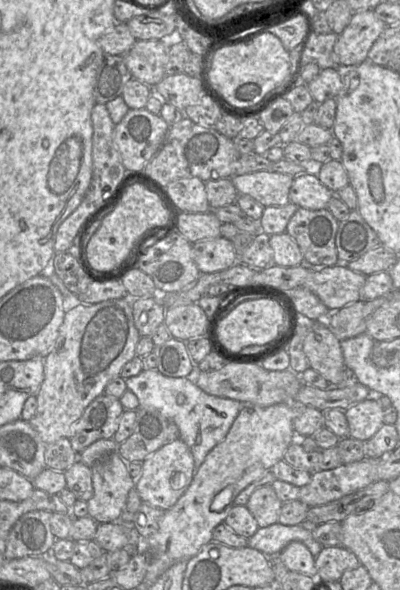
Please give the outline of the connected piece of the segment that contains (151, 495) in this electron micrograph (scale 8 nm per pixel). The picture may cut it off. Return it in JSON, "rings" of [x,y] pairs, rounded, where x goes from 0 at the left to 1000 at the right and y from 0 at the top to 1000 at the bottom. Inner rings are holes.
{"rings":[[[450,742],[410,753],[355,783],[355,797],[338,815],[338,829],[355,847],[383,859],[420,864],[458,839],[483,814],[488,785],[468,753]]]}

